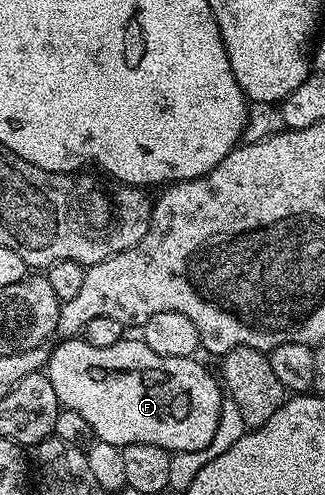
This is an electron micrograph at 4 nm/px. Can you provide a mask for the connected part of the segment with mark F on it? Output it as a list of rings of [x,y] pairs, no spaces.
[[[62,339],[57,342],[58,346],[53,346],[52,352],[50,354],[50,359],[48,362],[48,376],[50,378],[50,382],[52,383],[52,387],[56,390],[56,395],[58,396],[58,403],[59,406],[63,409],[71,409],[72,411],[77,411],[79,415],[82,416],[84,420],[87,421],[92,426],[92,431],[94,432],[95,438],[99,441],[103,441],[104,443],[112,443],[113,445],[117,445],[119,447],[123,445],[135,445],[136,443],[152,443],[156,447],[160,447],[161,449],[168,449],[170,450],[171,454],[176,453],[196,453],[201,454],[203,452],[202,449],[206,449],[209,447],[210,444],[214,441],[214,436],[218,433],[218,424],[222,421],[222,397],[224,401],[224,393],[223,390],[220,388],[219,380],[214,377],[212,374],[209,373],[208,370],[205,369],[204,366],[198,362],[198,359],[194,357],[169,357],[168,355],[156,355],[156,351],[152,351],[152,347],[148,347],[144,344],[144,342],[140,339],[134,339],[134,341],[129,341],[129,339],[123,339],[117,341],[116,343],[112,343],[112,347],[92,347],[89,345],[86,340],[84,339]]]

